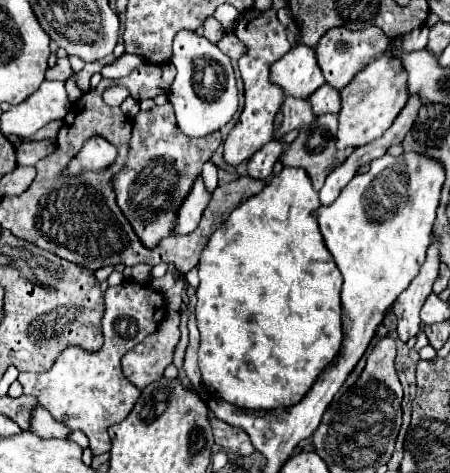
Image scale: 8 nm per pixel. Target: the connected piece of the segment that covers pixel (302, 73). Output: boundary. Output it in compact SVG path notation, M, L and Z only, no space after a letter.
M304 44L294 46L282 60L272 64L270 82L280 86L284 96L310 98L312 92L324 84L322 72L314 60L314 50Z

